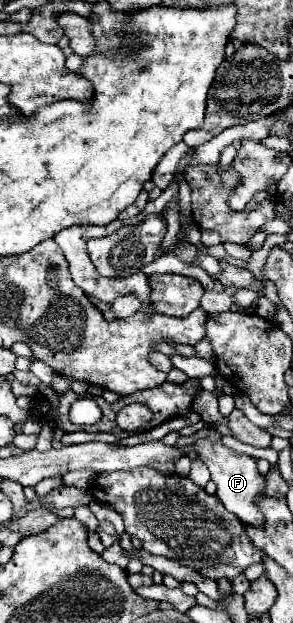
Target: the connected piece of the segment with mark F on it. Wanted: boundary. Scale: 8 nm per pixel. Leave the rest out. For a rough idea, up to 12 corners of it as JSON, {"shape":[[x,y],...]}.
{"shape":[[222,442],[192,448],[216,496],[242,524],[262,528],[266,480],[256,460]]}

